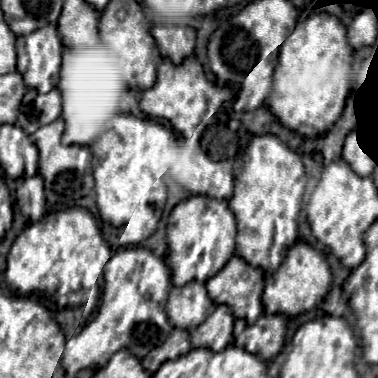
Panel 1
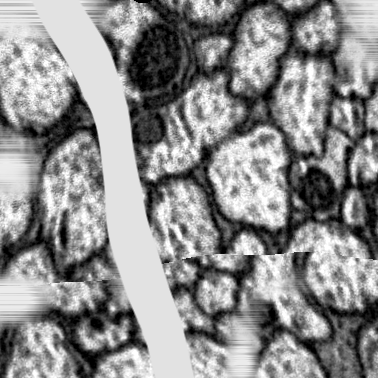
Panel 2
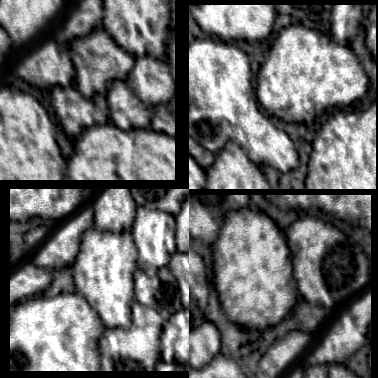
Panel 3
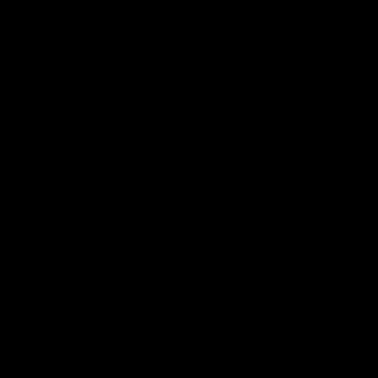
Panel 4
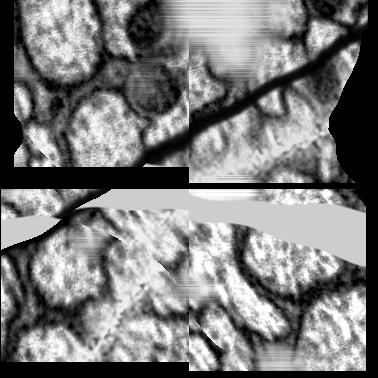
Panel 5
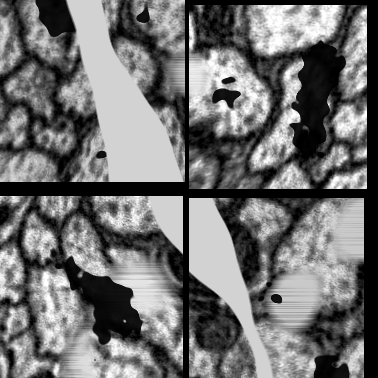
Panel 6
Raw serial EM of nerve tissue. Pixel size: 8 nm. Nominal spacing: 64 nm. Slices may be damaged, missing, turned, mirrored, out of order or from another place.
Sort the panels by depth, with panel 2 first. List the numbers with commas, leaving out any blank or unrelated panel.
2, 6, 1, 3, 5

